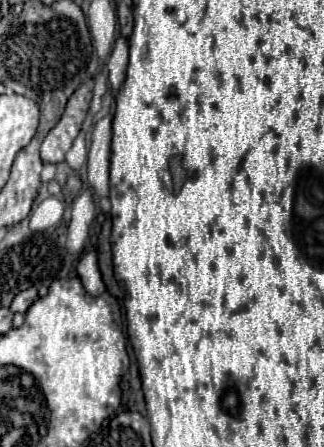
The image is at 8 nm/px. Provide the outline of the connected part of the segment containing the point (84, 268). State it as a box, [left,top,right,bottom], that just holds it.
[77,251,105,295]

